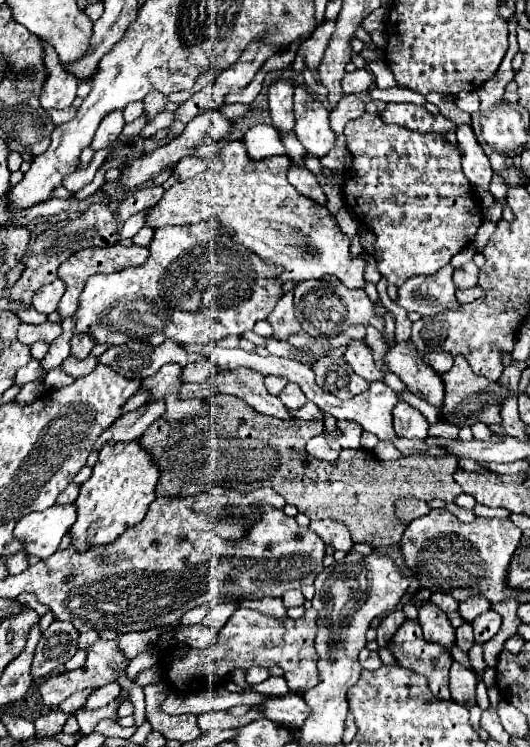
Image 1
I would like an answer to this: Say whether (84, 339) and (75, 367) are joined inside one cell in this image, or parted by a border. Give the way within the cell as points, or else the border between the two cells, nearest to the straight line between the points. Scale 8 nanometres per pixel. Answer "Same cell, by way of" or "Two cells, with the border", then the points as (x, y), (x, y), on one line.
Two cells, with the border (71, 356), (77, 357), (78, 359), (85, 359), (86, 357), (88, 357), (88, 355), (90, 355)

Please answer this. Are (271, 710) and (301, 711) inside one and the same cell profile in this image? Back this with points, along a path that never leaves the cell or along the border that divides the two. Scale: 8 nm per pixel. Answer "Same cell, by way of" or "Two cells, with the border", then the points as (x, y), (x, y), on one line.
Same cell, by way of (297, 704)

